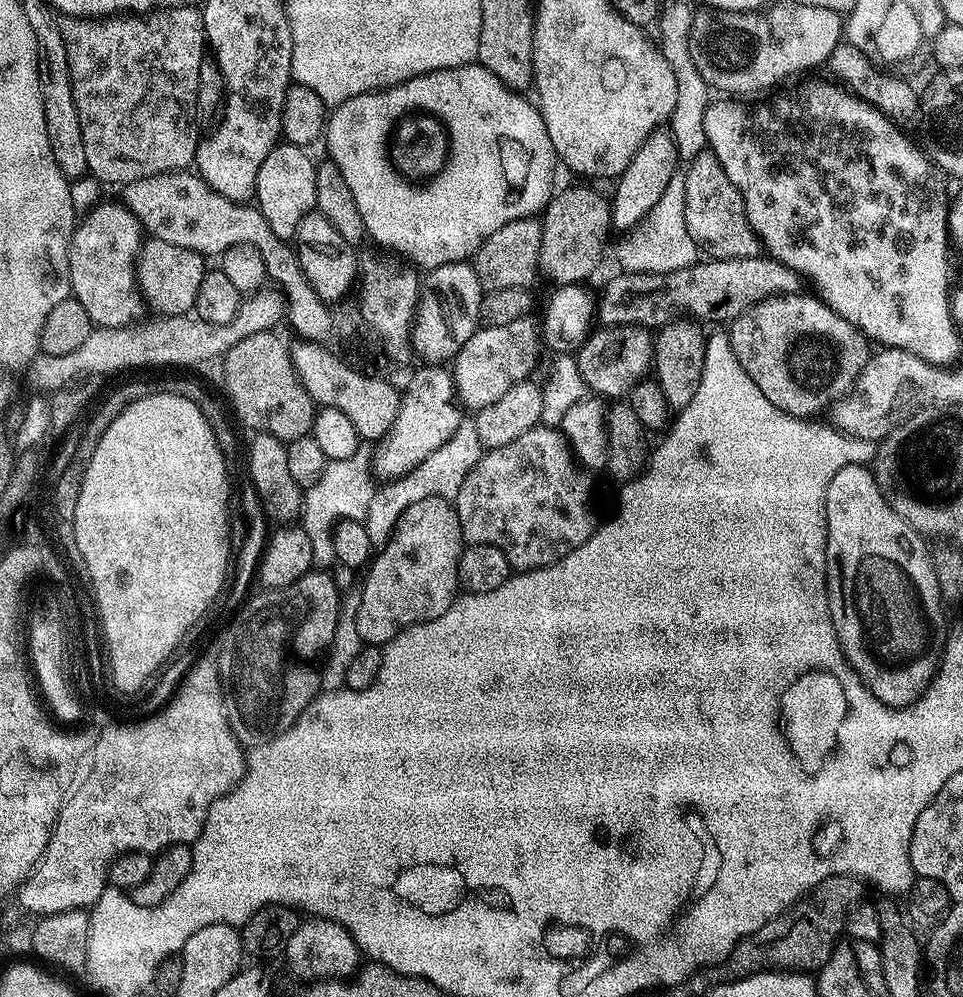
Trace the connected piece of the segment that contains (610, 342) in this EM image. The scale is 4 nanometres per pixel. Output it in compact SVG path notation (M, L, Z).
M638 324L604 326L593 331L575 353L576 365L585 385L597 397L624 398L635 384L649 375L654 364L654 336L649 329Z

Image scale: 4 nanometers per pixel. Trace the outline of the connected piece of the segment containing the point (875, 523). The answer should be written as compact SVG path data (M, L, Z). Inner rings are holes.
M862 464L842 466L834 478L830 478L830 486L826 490L826 518L828 519L828 537L826 538L826 578L828 579L828 605L830 606L830 618L836 631L838 642L844 651L844 657L848 665L856 671L858 678L886 706L891 708L905 708L915 704L923 696L925 690L932 684L936 677L936 669L940 666L940 659L944 657L944 645L946 643L946 631L944 632L944 608L945 601L940 598L940 587L936 571L932 565L930 548L927 548L925 537L915 532L901 516L899 516L886 501L882 490L878 486L873 469Z

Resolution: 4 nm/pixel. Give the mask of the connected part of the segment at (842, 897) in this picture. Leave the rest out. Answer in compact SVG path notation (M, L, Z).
M828 876L818 886L814 886L807 896L800 897L782 914L775 916L766 926L754 930L744 940L734 946L734 950L723 961L725 977L733 980L741 980L743 976L753 976L759 972L797 972L799 974L819 973L822 966L830 958L830 954L836 948L838 941L844 932L844 915L852 908L853 904L861 899L861 881L854 876Z

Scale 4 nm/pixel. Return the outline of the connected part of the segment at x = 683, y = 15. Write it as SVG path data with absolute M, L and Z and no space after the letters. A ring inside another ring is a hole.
M684 2L677 4L672 12L661 11L658 21L660 53L666 58L670 70L674 70L674 82L678 90L678 98L674 102L674 110L670 117L670 131L681 157L691 158L708 148L708 139L704 129L704 112L710 103L708 83L698 74L698 66L694 66L694 58L690 58L690 22L694 8ZM672 124L672 125L671 125Z

